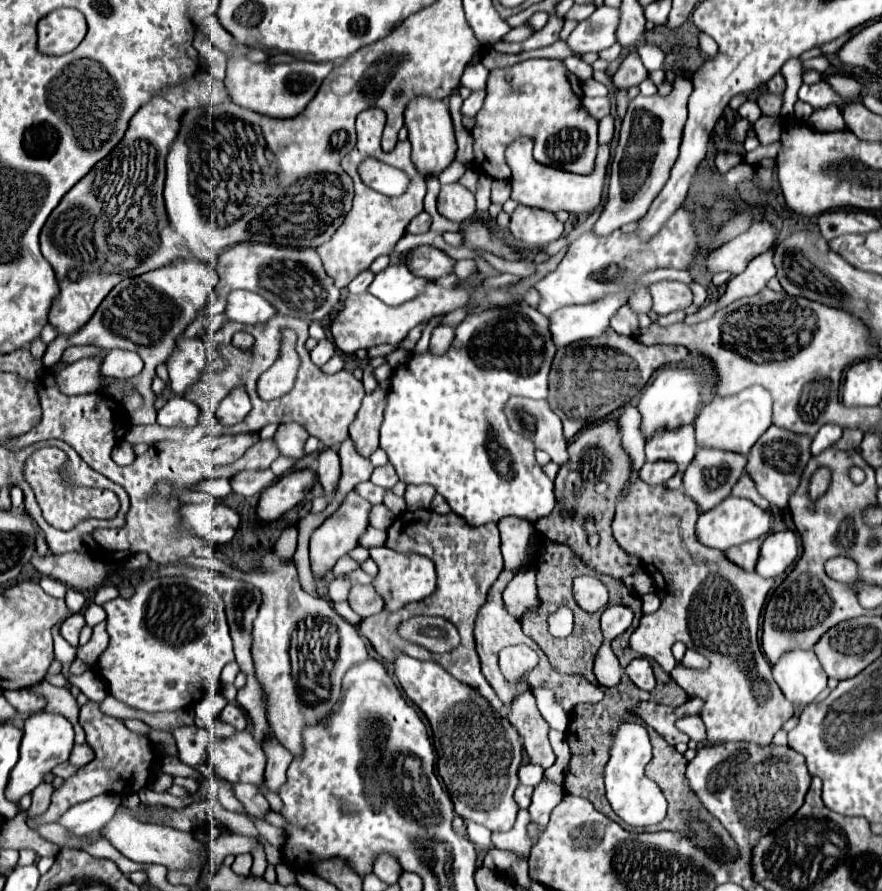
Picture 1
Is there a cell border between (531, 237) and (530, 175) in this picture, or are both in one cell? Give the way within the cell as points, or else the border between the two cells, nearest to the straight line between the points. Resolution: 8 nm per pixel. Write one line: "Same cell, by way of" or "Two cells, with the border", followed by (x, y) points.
Two cells, with the border (519, 204), (526, 205), (526, 207), (533, 207), (534, 209), (543, 209), (555, 214)

